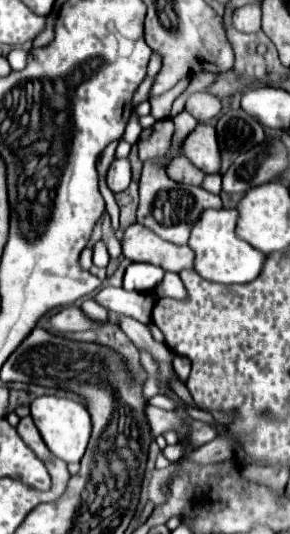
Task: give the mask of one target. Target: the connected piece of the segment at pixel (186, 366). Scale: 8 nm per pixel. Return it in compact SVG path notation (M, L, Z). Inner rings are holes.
M176 355L174 361L172 361L172 365L174 365L174 371L176 371L176 375L180 377L180 381L186 383L186 381L188 381L188 375L190 375L190 359Z

